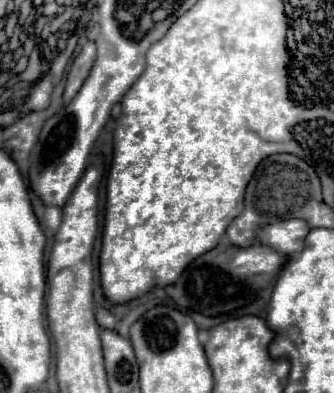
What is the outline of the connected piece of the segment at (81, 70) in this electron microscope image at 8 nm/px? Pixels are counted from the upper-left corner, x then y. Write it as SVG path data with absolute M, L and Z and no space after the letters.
M86 41L80 55L74 59L70 73L68 73L68 81L66 81L66 89L64 89L64 103L68 105L72 101L72 97L78 93L78 89L82 87L84 79L88 77L92 65L96 59L96 43L94 41Z

